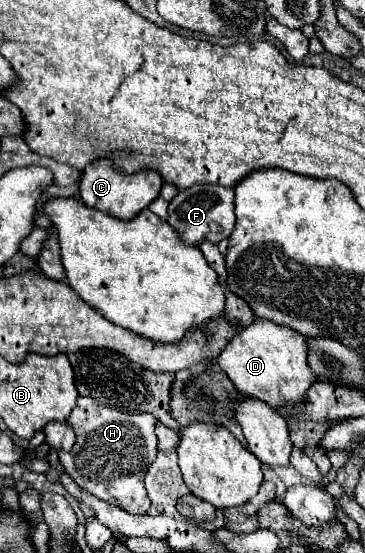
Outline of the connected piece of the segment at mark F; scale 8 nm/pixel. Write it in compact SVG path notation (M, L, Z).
M196 184L178 192L168 206L168 224L172 224L180 240L188 246L198 246L204 240L218 244L224 238L230 238L234 230L234 190L212 184Z

